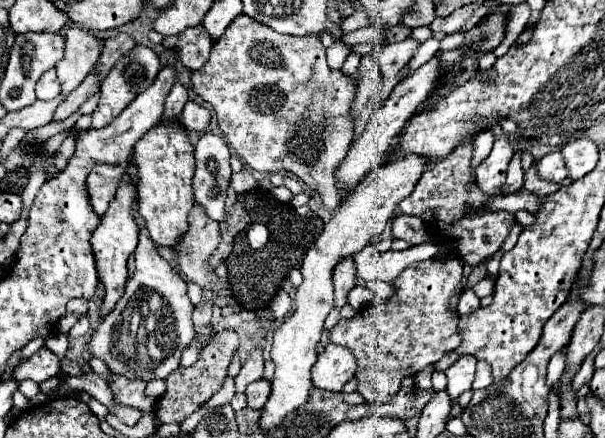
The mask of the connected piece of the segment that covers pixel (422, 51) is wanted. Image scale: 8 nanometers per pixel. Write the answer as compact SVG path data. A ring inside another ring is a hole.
M432 37L432 39L428 39L428 41L424 41L422 45L420 45L420 49L414 53L414 57L410 59L410 73L414 71L414 69L418 69L422 63L426 63L430 57L434 57L438 53L438 41Z

